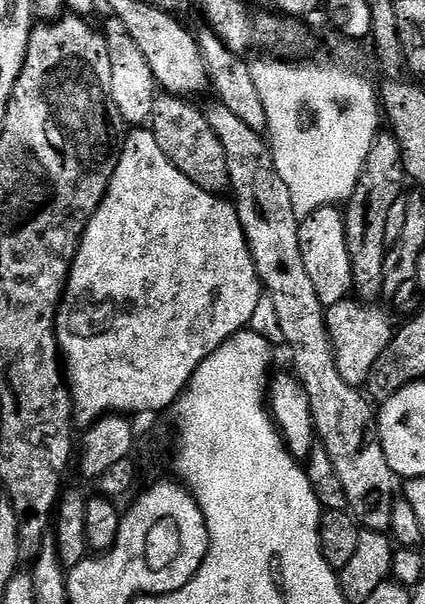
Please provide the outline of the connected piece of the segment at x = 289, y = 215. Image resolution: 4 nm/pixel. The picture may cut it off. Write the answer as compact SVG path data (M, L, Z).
M201 30L198 41L206 60L210 84L214 90L216 88L216 94L224 105L207 107L208 123L210 128L214 128L214 136L222 140L236 215L242 224L260 285L266 291L267 301L268 298L272 301L276 326L285 344L292 349L291 369L310 400L315 437L319 445L326 448L342 480L342 488L346 488L352 517L365 530L387 531L392 525L390 508L398 497L398 479L386 460L386 452L382 452L378 414L373 403L357 387L346 384L346 380L342 380L342 372L338 372L336 350L332 347L324 319L326 308L322 300L318 300L318 292L314 292L306 264L302 264L301 219L294 216L290 192L274 168L272 148L261 133L268 129L266 108L262 108L258 88L254 88L249 63L226 48L214 31Z

